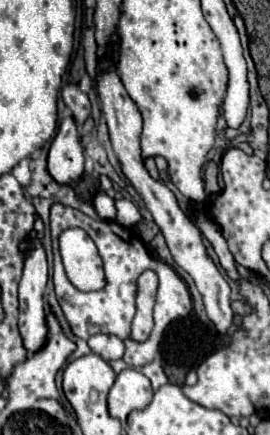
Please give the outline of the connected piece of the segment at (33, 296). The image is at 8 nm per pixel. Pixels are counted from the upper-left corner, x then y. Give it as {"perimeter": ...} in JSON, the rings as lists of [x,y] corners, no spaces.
{"perimeter":[[[34,229],[22,239],[22,255],[24,255],[24,271],[22,271],[22,279],[18,285],[18,293],[20,293],[18,329],[20,329],[20,335],[24,337],[24,347],[28,349],[28,353],[32,353],[32,351],[38,351],[46,339],[46,309],[44,309],[42,297],[44,297],[46,281],[48,281],[46,251],[44,251],[40,239],[36,237]]]}

